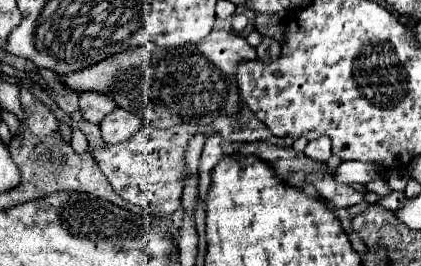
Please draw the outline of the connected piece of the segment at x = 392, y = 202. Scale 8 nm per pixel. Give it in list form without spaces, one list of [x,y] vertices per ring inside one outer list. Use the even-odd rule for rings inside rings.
[[[394,191],[394,193],[390,193],[388,197],[384,197],[384,199],[378,199],[376,203],[378,205],[382,205],[382,207],[386,207],[386,209],[390,209],[390,211],[396,211],[402,203],[404,203],[404,195],[402,193],[398,193],[398,191]]]

